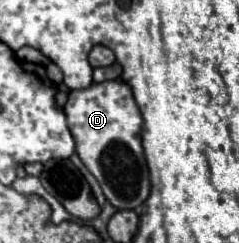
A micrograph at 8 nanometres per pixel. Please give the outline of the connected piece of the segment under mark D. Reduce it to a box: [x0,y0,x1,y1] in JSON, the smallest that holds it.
[63,79,151,209]

